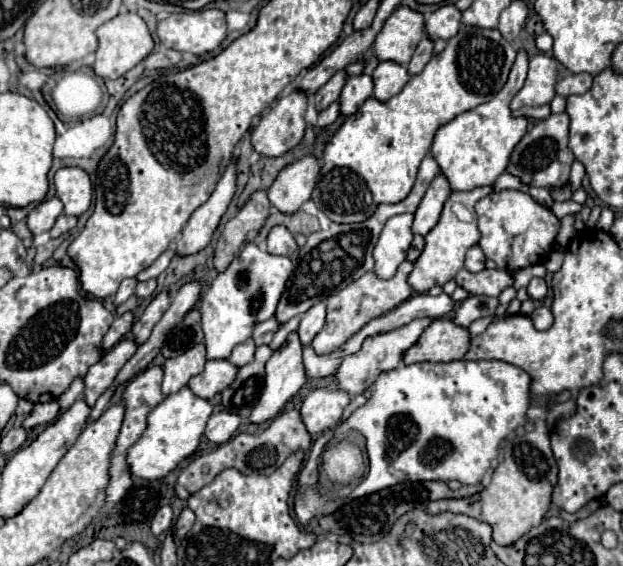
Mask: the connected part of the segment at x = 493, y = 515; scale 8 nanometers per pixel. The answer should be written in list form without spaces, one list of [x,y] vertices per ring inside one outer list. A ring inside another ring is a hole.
[[[545,419],[535,421],[535,429],[523,435],[511,435],[503,441],[505,459],[493,471],[489,487],[473,497],[463,499],[439,499],[427,505],[431,515],[451,511],[475,517],[493,527],[493,541],[499,545],[511,545],[531,527],[537,527],[551,503],[551,491],[557,483],[557,463],[549,445],[549,427]]]

